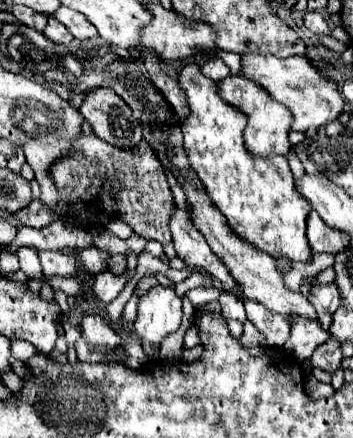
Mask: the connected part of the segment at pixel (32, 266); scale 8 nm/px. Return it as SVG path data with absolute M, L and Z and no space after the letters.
M20 247L16 251L18 259L20 259L20 269L30 277L30 279L38 279L42 281L42 267L40 267L40 259L38 259L38 251L34 247Z

